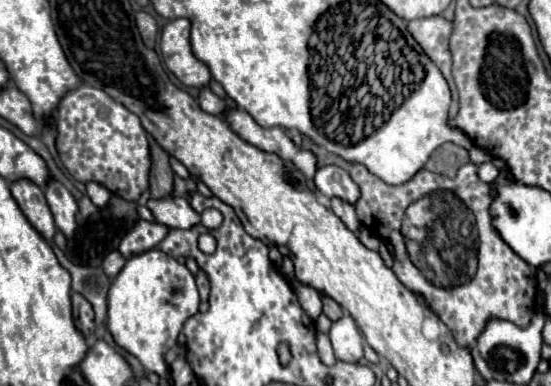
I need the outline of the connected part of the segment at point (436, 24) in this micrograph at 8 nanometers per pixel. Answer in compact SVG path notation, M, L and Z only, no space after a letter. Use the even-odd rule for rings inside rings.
M443 16L411 20L409 32L413 34L413 38L419 42L423 52L433 60L433 64L443 72L445 80L449 82L451 92L453 92L449 118L453 118L459 110L457 92L455 92L455 84L453 84L453 76L451 76L451 50L449 50L449 36L453 32L453 22L445 20Z

